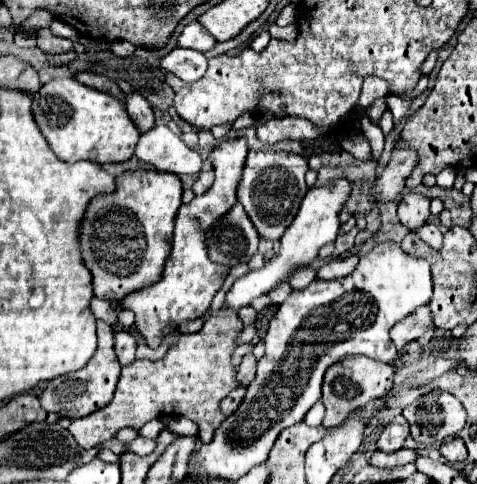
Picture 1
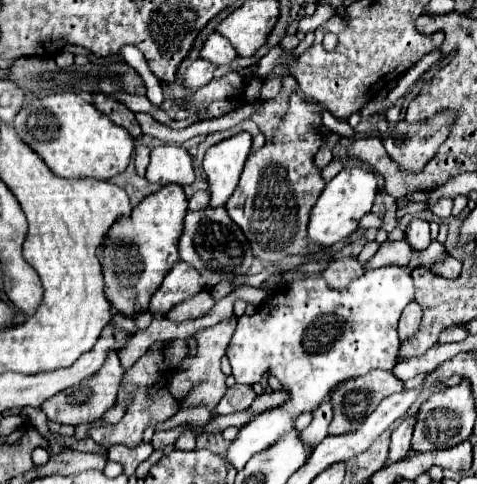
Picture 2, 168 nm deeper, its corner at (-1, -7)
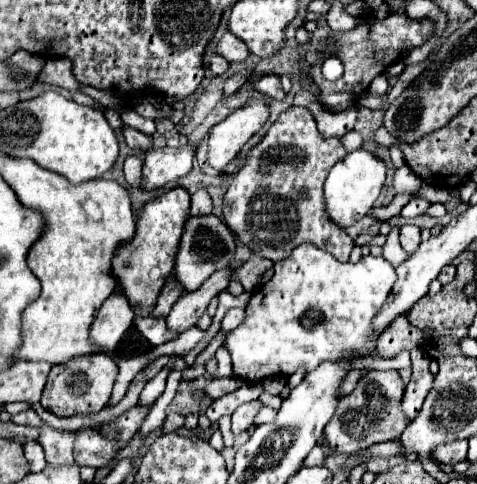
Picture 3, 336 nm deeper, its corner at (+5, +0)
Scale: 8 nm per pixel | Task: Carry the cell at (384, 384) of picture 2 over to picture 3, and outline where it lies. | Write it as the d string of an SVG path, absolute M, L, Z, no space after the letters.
M368 370L356 384L354 392L340 398L332 420L324 428L324 436L330 448L338 454L352 454L356 450L370 448L378 442L398 440L408 424L404 424L404 416L400 416L400 400L404 394L404 386L400 374L396 370Z

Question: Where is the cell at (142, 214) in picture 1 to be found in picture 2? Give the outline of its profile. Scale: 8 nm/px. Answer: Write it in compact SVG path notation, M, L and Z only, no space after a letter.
M166 185L134 207L130 217L122 217L114 223L102 247L102 273L104 293L118 313L138 317L148 311L150 297L162 285L170 267L178 261L178 239L182 235L186 211L188 199L182 187Z

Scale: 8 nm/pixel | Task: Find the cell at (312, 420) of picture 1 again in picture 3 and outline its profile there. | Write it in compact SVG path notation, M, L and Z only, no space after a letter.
M263 406L254 419L254 425L258 426L264 423L273 422L276 418L276 415L276 410L267 406Z

